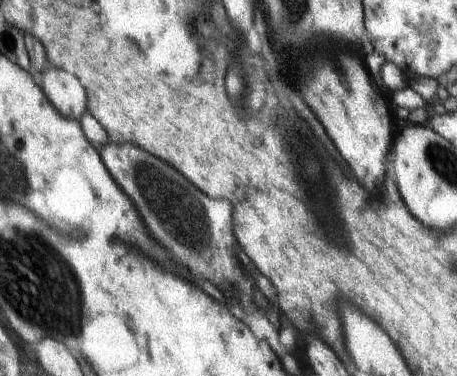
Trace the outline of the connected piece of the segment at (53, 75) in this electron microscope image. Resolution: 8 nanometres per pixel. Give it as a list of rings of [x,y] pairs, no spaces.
[[[47,68],[39,74],[39,84],[61,116],[77,122],[81,120],[81,114],[87,110],[87,98],[83,86],[73,74],[67,74],[61,68]]]

